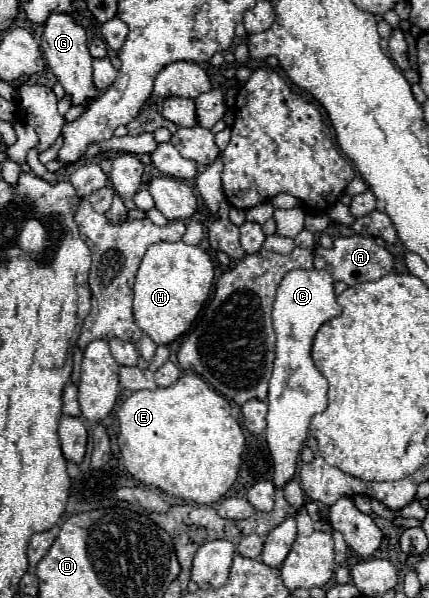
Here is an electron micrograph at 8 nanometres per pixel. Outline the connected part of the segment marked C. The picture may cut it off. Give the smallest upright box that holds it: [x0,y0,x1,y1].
[267,270,341,488]

